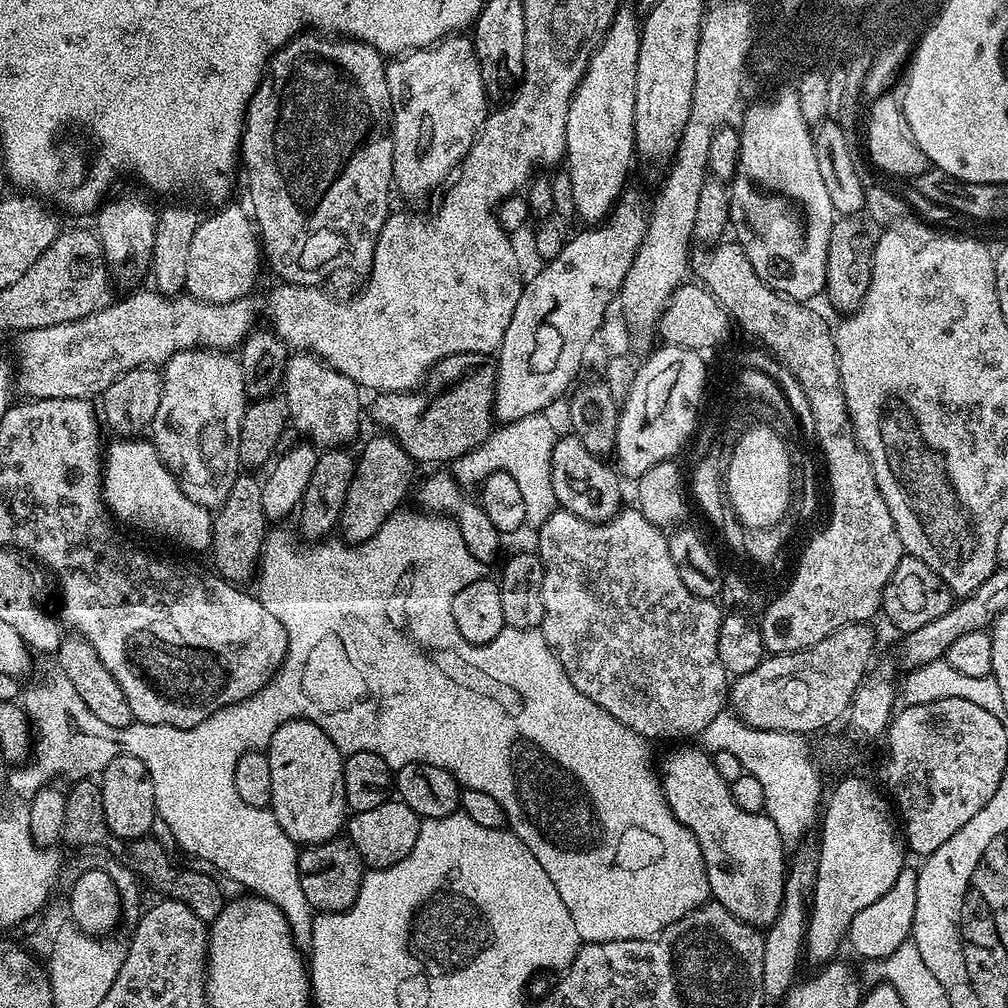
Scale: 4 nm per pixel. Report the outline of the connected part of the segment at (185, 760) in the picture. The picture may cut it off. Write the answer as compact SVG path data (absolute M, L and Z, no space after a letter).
M401 510L394 513L364 544L351 545L340 538L304 543L293 529L292 533L290 529L284 528L288 526L269 527L264 537L262 555L258 561L258 580L260 576L258 595L262 606L266 606L266 610L270 610L270 614L274 614L274 618L282 622L288 635L288 653L280 671L273 676L272 681L265 688L255 692L249 700L219 708L217 712L210 714L210 718L198 722L193 728L177 726L175 723L142 724L139 722L122 729L106 726L93 711L87 709L73 683L59 670L53 671L53 676L38 681L36 688L25 687L22 692L22 707L28 716L29 725L34 729L34 758L23 761L17 767L20 768L17 772L9 774L8 788L16 795L13 797L37 796L49 785L49 782L55 781L52 779L55 778L56 772L61 772L64 776L72 776L73 781L87 780L99 777L107 763L111 759L118 758L119 755L140 759L149 772L150 782L153 783L155 815L160 820L164 819L166 827L172 828L172 836L176 839L177 846L182 851L189 852L190 855L197 856L208 864L213 864L217 868L215 869L217 873L225 872L234 883L241 884L249 893L263 896L271 904L278 906L284 917L288 919L289 926L292 927L292 937L296 939L297 948L308 950L312 946L314 909L302 891L296 861L298 845L282 830L271 807L246 806L246 802L238 798L238 790L234 790L234 770L238 766L238 758L242 758L244 752L267 749L274 730L278 730L278 726L282 726L287 720L313 720L332 739L334 746L342 754L373 752L382 757L392 770L407 764L433 764L450 773L464 788L482 790L482 794L490 794L490 798L496 799L498 806L502 806L508 819L507 827L528 847L530 854L538 858L542 870L550 874L550 882L554 882L558 894L562 894L562 902L566 902L566 910L570 910L570 918L574 918L574 930L578 930L581 941L601 944L615 940L650 940L688 913L696 911L710 896L702 850L694 834L686 826L682 826L678 818L674 818L666 802L654 760L652 764L652 752L648 749L651 748L649 741L634 730L622 726L618 718L606 714L602 706L590 702L590 698L586 698L586 694L582 694L582 690L578 690L578 686L570 682L562 662L558 662L543 632L506 626L498 634L498 638L494 638L489 644L466 642L466 638L462 638L458 630L458 622L452 613L452 599L455 597L452 592L448 592L448 576L452 576L452 572L456 572L456 576L460 576L460 572L472 572L474 554L470 554L455 520L443 514L429 514L424 510L415 511Z

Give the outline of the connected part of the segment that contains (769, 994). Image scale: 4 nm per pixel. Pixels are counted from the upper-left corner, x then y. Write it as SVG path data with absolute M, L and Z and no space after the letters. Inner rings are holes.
M813 859L798 860L785 873L782 906L778 918L769 925L763 944L763 992L765 999L781 1001L795 985L799 964L802 964L804 936L807 932L808 899L816 883L816 864Z

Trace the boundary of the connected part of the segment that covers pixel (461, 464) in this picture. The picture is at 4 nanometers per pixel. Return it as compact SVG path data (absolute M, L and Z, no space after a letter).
M535 412L526 418L518 418L497 427L492 435L474 450L470 450L462 458L451 461L450 471L464 486L479 485L491 472L510 474L521 487L522 498L526 501L525 523L529 527L532 525L533 528L539 528L558 508L550 475L550 461L557 439L558 431L556 432L548 414Z

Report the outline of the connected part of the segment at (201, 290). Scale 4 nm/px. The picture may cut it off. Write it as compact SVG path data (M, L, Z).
M233 202L225 203L213 216L204 216L194 230L194 238L190 241L190 258L186 265L186 282L184 283L187 295L205 300L211 304L225 304L231 300L242 300L249 295L248 291L256 284L256 275L262 266L262 245L258 239L254 220L247 211L244 212Z

